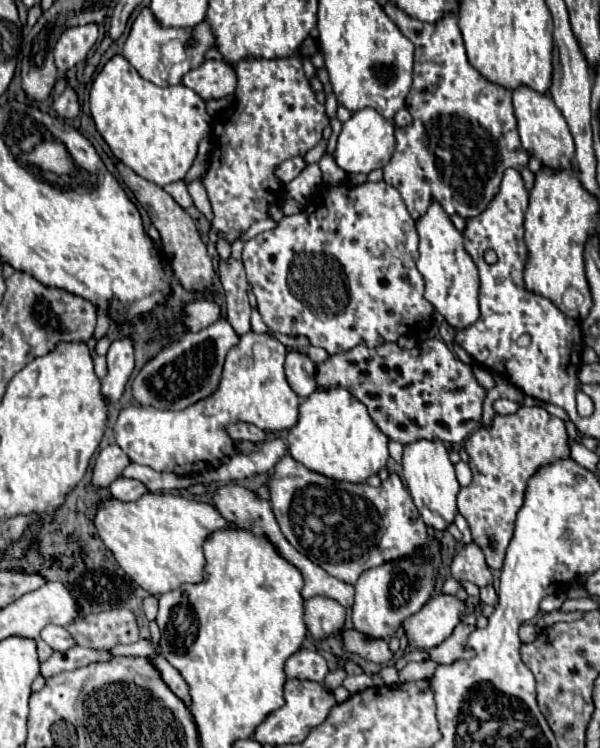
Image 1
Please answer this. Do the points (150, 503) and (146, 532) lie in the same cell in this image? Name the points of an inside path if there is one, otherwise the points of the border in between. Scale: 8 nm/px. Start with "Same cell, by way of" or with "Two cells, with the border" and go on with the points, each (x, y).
Same cell, by way of (146, 515)

